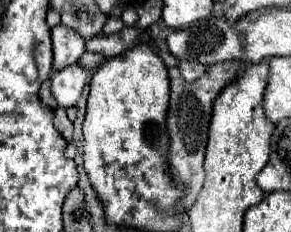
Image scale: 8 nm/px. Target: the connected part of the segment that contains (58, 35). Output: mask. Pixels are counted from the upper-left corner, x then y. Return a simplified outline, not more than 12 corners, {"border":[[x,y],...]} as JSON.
{"border":[[68,26],[52,28],[54,70],[74,64],[86,40]]}

